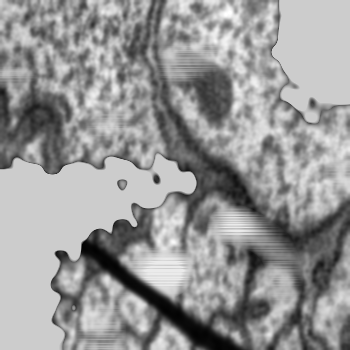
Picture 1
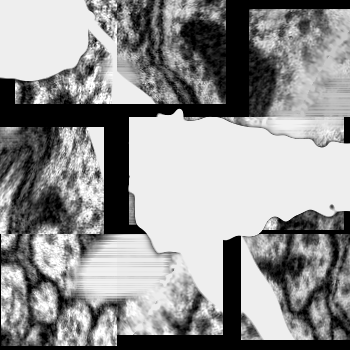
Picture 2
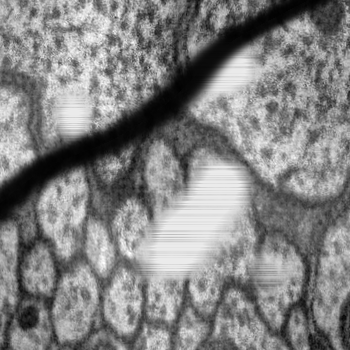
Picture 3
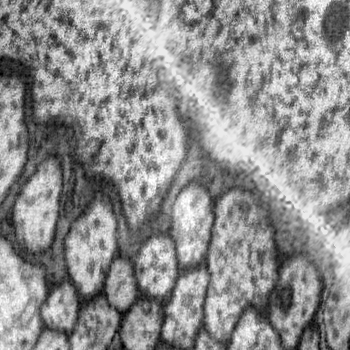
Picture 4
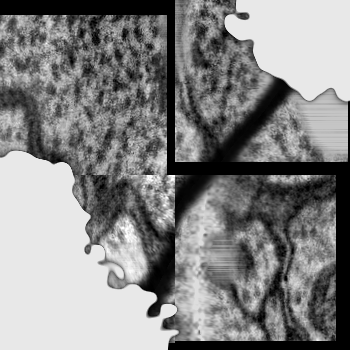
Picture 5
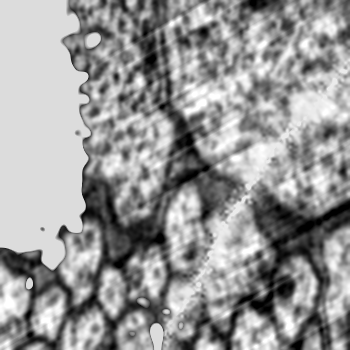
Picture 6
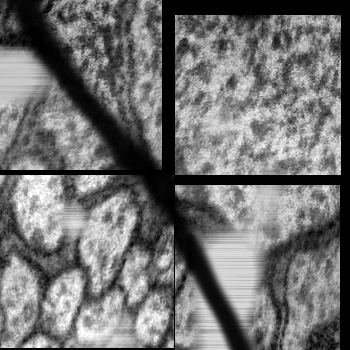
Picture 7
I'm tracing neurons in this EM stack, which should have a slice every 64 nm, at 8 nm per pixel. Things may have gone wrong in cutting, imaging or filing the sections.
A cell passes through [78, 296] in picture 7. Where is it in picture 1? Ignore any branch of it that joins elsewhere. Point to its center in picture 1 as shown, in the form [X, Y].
[72, 269]

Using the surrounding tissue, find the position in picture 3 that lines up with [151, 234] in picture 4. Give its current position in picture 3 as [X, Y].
[125, 196]

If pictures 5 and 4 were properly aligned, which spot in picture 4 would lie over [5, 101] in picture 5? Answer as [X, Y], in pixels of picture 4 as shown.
[5, 74]

